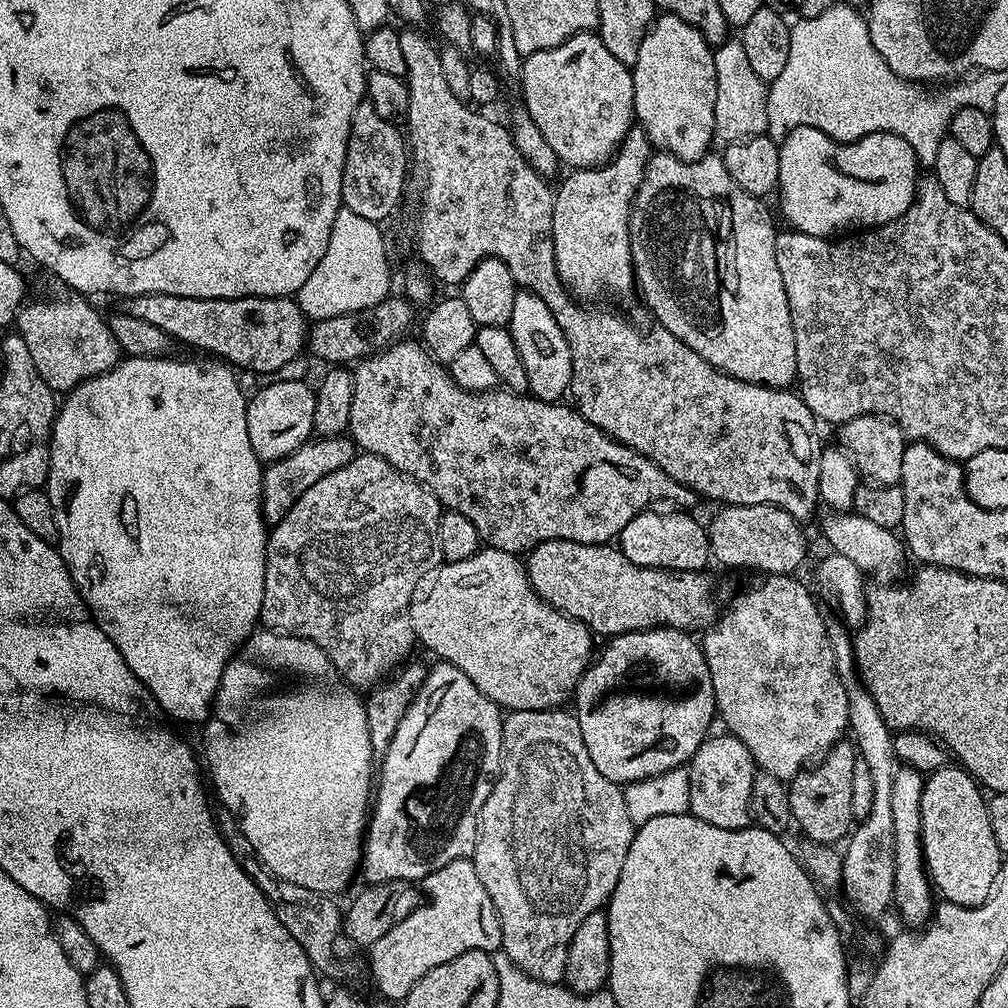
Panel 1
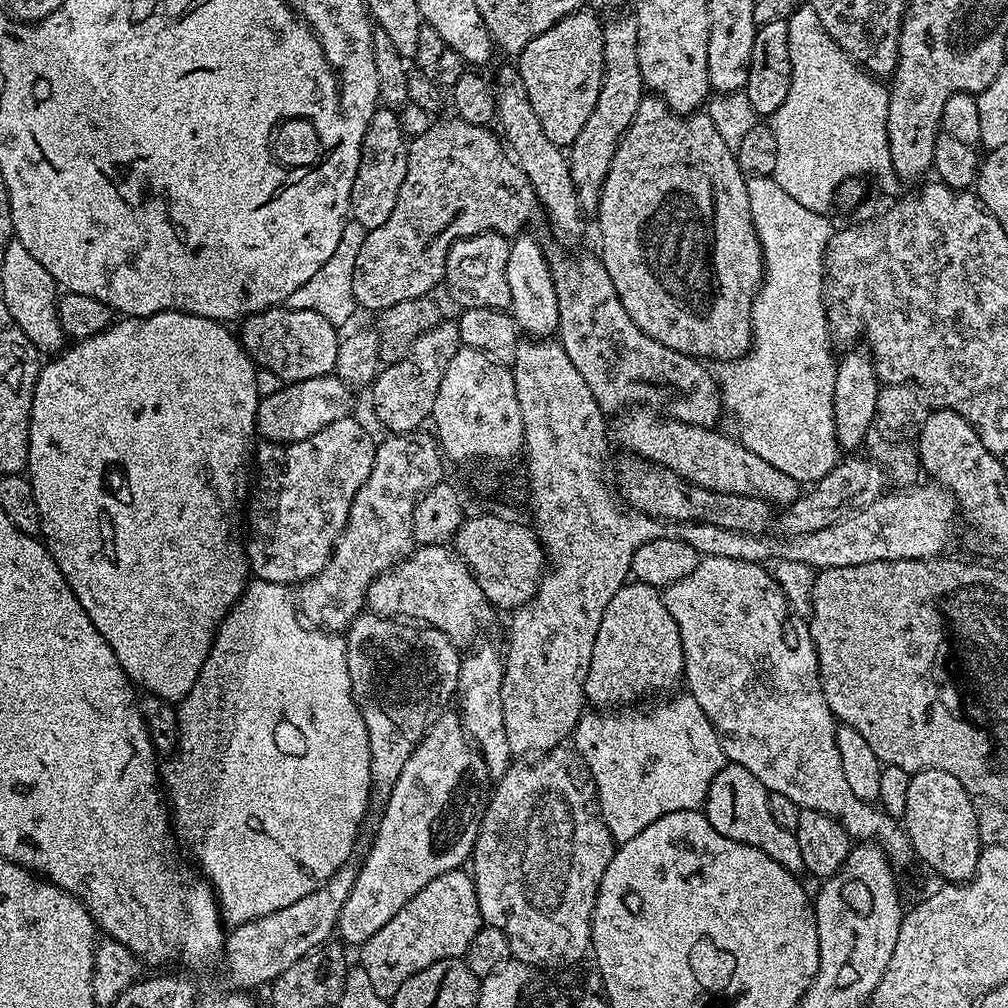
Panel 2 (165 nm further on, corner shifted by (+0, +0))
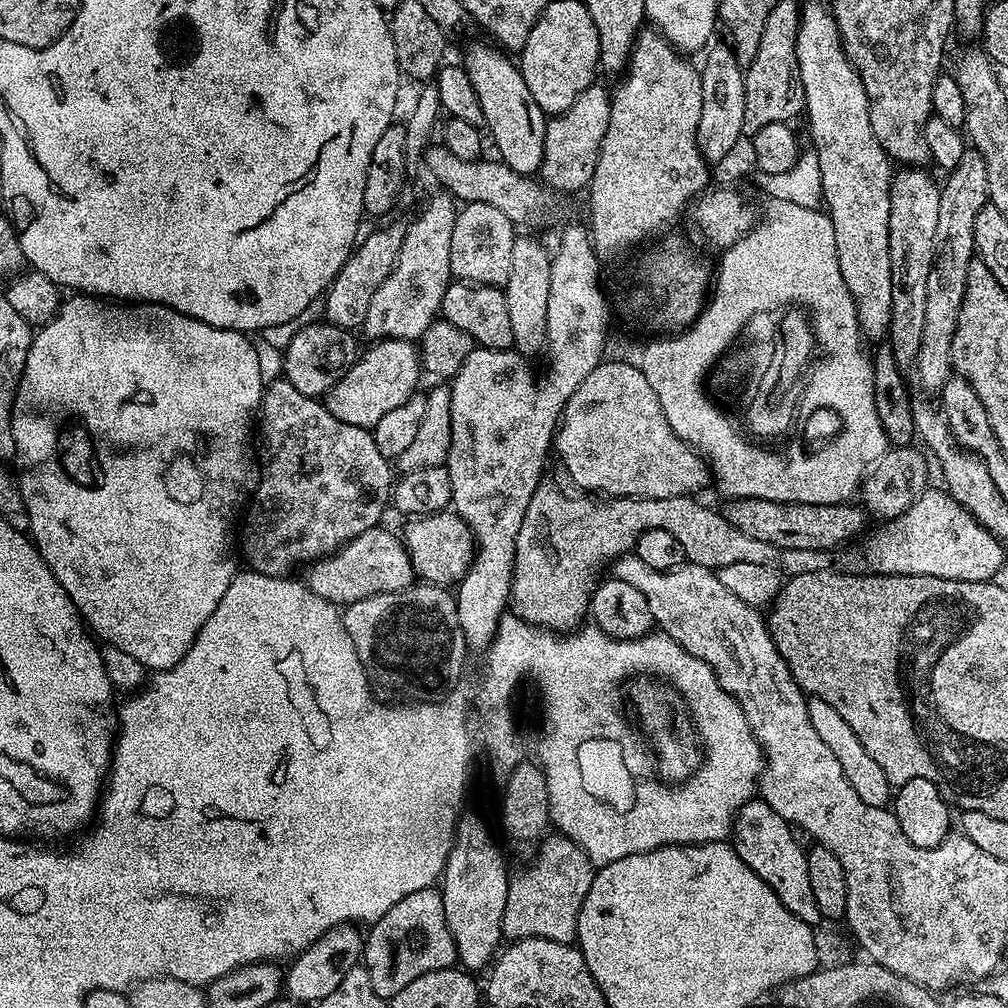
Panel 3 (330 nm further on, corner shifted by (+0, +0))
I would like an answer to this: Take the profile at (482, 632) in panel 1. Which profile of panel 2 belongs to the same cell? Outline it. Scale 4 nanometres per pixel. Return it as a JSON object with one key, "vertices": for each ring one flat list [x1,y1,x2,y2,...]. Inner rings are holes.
{"vertices":[[448,546,417,547,408,559,389,568,368,587,366,604,378,616,423,622,429,628,442,630,458,646,471,645,477,639,476,631,486,609,474,574]]}

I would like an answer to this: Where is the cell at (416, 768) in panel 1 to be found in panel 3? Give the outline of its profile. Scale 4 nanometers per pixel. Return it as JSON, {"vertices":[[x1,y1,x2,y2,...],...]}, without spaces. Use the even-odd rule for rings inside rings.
{"vertices":[[351,923,340,924,337,928,330,929,287,965,289,968,286,968,282,988,289,1001,297,1000,300,1004,316,1006,321,1000,334,994,338,986,342,986,342,978,346,978,346,974,362,960,362,936,355,930,357,931]]}

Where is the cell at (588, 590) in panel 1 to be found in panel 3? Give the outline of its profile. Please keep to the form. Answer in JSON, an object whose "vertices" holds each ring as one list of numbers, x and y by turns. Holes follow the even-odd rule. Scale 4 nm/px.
{"vertices":[[454,510,435,512,407,521,402,531,404,548,412,563,412,571,421,581,437,586,452,586,468,573,472,559,476,557,476,540,470,526]]}

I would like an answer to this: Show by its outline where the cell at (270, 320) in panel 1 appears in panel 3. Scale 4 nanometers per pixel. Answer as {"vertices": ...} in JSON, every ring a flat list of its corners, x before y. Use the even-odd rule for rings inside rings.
{"vertices":[[323,323,308,324,289,338,288,345,284,348,284,372,282,372,283,379,288,380,290,386,294,386,294,390,317,398,327,397,328,391,342,379,349,366,358,359,356,340,352,337,355,335,349,329,338,327,337,324]]}

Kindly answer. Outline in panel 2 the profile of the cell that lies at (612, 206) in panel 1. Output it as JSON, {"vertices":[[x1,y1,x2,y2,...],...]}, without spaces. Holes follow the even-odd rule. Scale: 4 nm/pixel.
{"vertices":[[616,14,611,18,613,20,605,19,604,25,604,77,602,78,602,90,598,90,598,102,594,102,594,110,590,114,590,119,587,120,586,126,582,126,582,131,578,133,578,138,574,138,574,142,570,146,570,151,567,153,568,165,570,166,570,178,574,178,574,186,576,187,576,193,578,194,578,202,585,213,595,213,596,208,600,205,600,195,604,189,604,183,606,182,606,174,610,170,610,162,614,162,614,154,618,150,620,145,620,139,624,136,624,131,627,130,634,122,634,114,638,114,638,106,641,100,646,95,646,89,644,86,644,79,642,78,642,70,638,66,638,26,636,25,635,15,628,14,628,16,620,16,624,14]]}

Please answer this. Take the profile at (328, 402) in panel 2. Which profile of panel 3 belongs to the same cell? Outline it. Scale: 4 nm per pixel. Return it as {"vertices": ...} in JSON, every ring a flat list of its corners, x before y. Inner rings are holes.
{"vertices":[[385,338,368,347,372,348,365,352,363,349,356,363,350,365,348,372,328,391,326,403,338,422,350,422,350,426,371,430,390,410,398,410,398,406,417,395,422,365,417,345,411,340]]}

